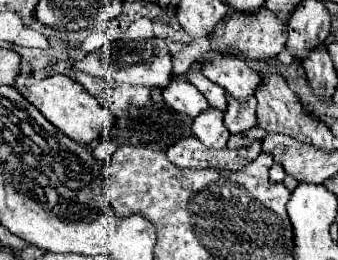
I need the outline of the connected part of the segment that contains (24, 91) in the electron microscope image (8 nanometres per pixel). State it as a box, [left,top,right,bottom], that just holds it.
[16,75,114,145]

